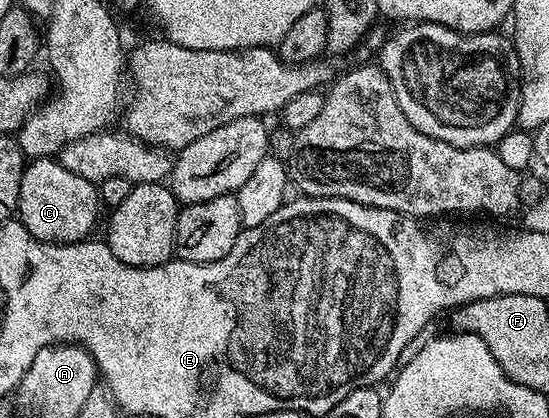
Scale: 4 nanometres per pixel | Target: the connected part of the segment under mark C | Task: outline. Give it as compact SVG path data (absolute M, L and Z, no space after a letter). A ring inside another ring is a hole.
M42 157L32 159L24 166L22 175L22 191L18 191L19 224L26 227L26 231L39 241L51 241L54 245L73 245L75 241L83 241L96 225L96 216L102 210L102 202L97 186L91 181L82 179L82 175L74 175L74 171L66 171L58 159Z

